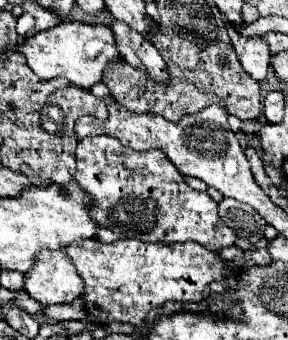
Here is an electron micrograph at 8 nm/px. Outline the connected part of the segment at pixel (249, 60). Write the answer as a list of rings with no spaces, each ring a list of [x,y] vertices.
[[[227,24],[227,32],[229,38],[233,42],[233,48],[237,50],[239,62],[243,64],[243,68],[255,78],[255,80],[263,80],[269,72],[269,46],[263,40],[263,36],[243,36],[235,24]]]

